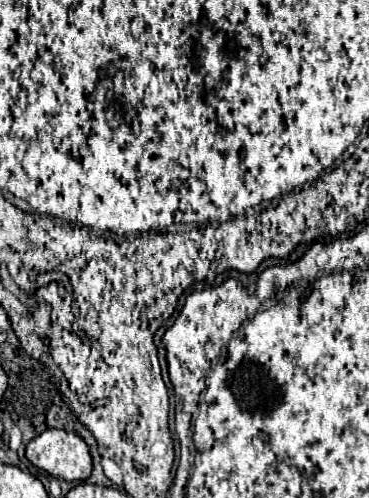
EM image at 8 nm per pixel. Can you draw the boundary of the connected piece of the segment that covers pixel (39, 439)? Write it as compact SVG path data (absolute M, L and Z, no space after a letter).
M45 430L27 444L27 460L37 468L67 482L89 478L93 462L89 446L75 432Z

